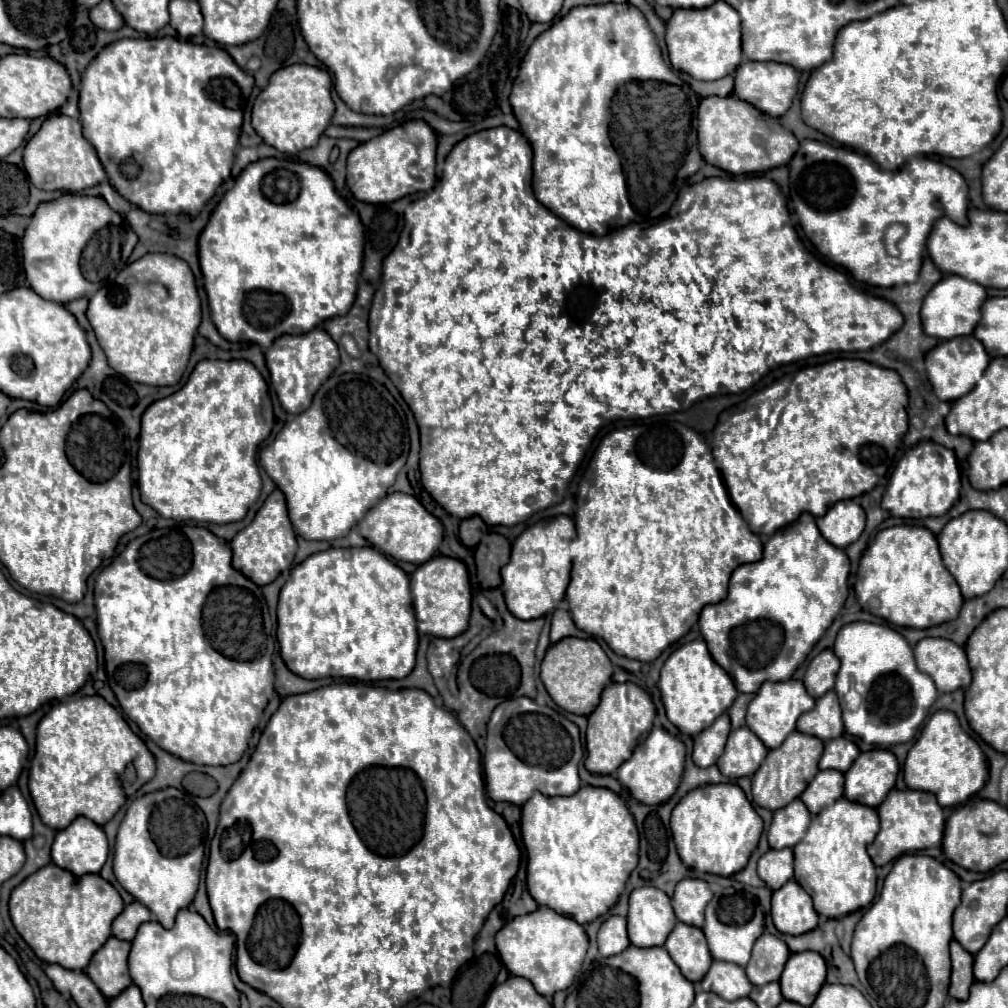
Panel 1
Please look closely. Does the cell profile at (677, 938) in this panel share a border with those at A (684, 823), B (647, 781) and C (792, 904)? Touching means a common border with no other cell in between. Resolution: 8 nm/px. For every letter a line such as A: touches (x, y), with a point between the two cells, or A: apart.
A: apart
B: apart
C: apart

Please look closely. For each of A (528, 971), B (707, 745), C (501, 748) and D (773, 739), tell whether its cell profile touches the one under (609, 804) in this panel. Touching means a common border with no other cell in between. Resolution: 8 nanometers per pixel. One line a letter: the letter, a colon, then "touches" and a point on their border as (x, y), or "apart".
A: touches (562, 915)
B: apart
C: touches (549, 795)
D: apart

